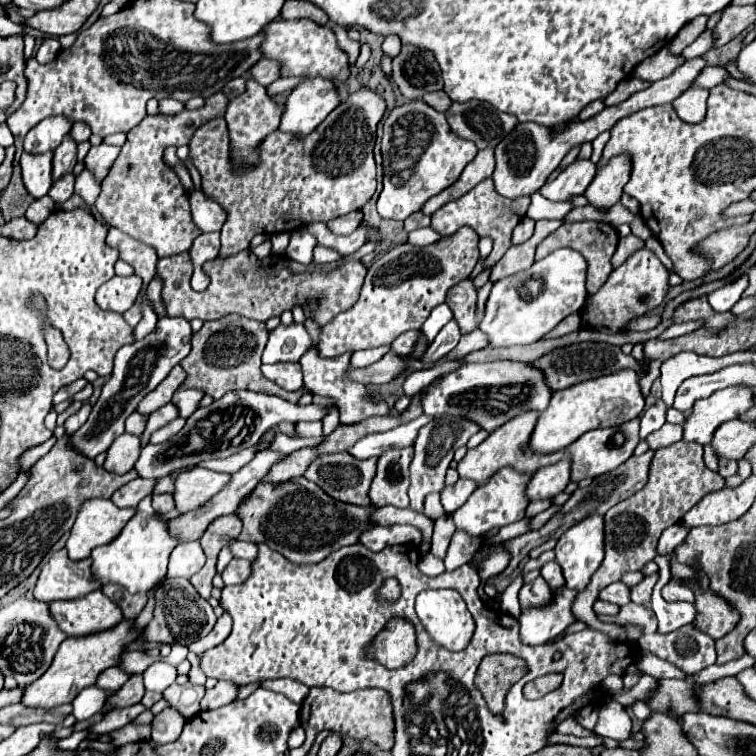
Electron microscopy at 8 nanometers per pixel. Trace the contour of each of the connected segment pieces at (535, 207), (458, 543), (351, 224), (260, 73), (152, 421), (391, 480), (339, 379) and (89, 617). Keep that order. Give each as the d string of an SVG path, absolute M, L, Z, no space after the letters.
M539 191L531 195L531 204L526 216L535 221L540 219L562 219L573 208L569 202L552 202L540 195Z
M458 529L450 541L450 547L446 551L446 557L444 557L444 566L446 571L454 571L456 567L462 567L466 563L472 561L474 553L480 549L482 545L482 539L480 537L472 537L468 535L466 531Z
M354 211L354 213L348 213L348 215L344 215L344 217L336 217L336 219L328 221L326 225L330 227L330 231L335 235L339 233L342 235L349 234L352 233L352 231L356 231L360 219L362 219L362 211Z
M262 59L254 69L250 69L250 75L260 83L260 85L270 85L280 77L280 63L276 59Z
M172 402L167 403L160 409L154 411L154 413L150 414L146 425L146 430L141 435L142 448L149 443L150 435L156 431L156 429L163 427L177 417L178 409L176 409L176 406Z
M414 447L388 449L378 457L378 471L372 479L368 497L374 507L394 505L400 509L408 507L408 487L410 487L410 461L414 457Z
M314 347L314 353L306 353L306 357L302 357L300 361L302 365L302 373L304 373L304 387L316 395L322 395L322 397L332 397L334 401L338 401L338 405L342 405L342 413L340 413L340 423L342 425L354 425L354 423L360 423L368 417L374 417L374 415L388 415L388 407L386 403L372 403L368 397L366 397L366 387L362 383L356 383L356 381L350 381L346 377L346 371L340 371L338 369L338 359L334 361L324 361L322 357L318 357L318 351Z
M100 589L70 601L52 601L50 611L68 637L86 637L106 631L124 619L122 609Z

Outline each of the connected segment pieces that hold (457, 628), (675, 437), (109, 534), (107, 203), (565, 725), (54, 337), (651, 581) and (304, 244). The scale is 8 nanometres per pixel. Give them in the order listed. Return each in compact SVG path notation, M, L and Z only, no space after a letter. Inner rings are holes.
M438 589L438 591L422 591L416 597L416 613L422 621L422 625L426 627L428 635L442 647L450 649L450 651L462 651L472 633L474 633L474 619L466 609L466 603L462 601L460 593L454 589Z
M664 423L662 425L662 429L658 429L658 431L654 431L648 439L646 439L646 443L650 445L650 449L662 449L662 447L666 447L666 445L672 445L672 443L676 443L676 441L680 441L682 439L682 425L672 425L672 423Z
M110 499L86 501L66 543L68 557L72 561L80 561L90 557L94 547L112 543L134 513L136 509L120 509Z
M214 93L206 99L204 107L196 111L182 109L176 115L148 115L138 123L122 147L122 153L114 161L108 177L102 181L102 191L94 203L106 225L116 227L130 237L156 249L158 257L170 257L190 251L194 239L202 233L190 215L188 193L182 187L178 175L162 161L164 149L174 145L186 145L194 135L194 129L210 117L224 117L228 99L226 95Z
M572 716L561 722L557 726L556 732L560 734L574 735L576 737L586 737L591 735L597 736L593 731L582 728L582 726Z
M46 329L46 343L48 343L48 363L50 363L50 367L62 369L70 359L70 351L68 351L68 345L64 343L60 331Z
M654 573L654 575L648 575L648 577L644 577L644 579L642 579L638 585L634 585L634 587L630 589L632 601L634 601L634 603L642 603L642 605L648 605L648 603L650 603L650 597L652 597L652 589L654 589L656 581L658 581L658 573Z
M292 231L290 233L290 245L286 249L286 255L302 265L312 263L312 251L318 245L316 237L308 231Z

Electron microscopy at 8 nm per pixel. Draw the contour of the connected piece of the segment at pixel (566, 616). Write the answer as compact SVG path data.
M566 587L554 591L554 599L542 607L522 609L520 615L520 637L526 645L544 645L558 637L572 621L572 603L578 591Z

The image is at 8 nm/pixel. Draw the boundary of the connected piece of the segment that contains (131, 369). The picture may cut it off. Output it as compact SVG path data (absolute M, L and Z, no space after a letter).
M164 317L158 319L156 331L144 337L142 341L136 341L132 345L124 345L118 349L114 357L114 371L106 385L102 387L102 393L92 407L90 419L74 433L74 447L82 449L86 457L96 457L98 453L108 451L112 441L124 433L124 421L128 415L132 415L138 407L138 403L154 391L166 377L168 373L190 353L190 323L182 317Z

